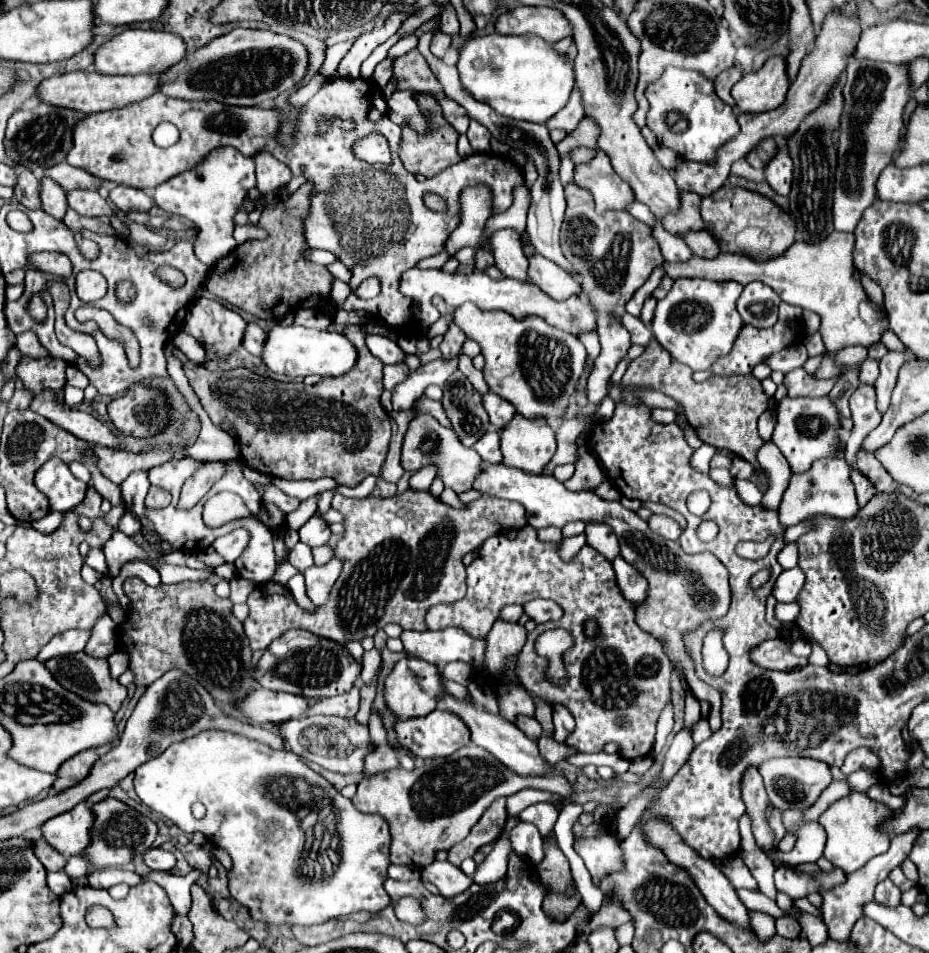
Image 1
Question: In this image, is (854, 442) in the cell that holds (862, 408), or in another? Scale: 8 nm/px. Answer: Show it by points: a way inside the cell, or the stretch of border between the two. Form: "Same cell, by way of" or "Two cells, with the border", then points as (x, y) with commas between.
Same cell, by way of (858, 419)

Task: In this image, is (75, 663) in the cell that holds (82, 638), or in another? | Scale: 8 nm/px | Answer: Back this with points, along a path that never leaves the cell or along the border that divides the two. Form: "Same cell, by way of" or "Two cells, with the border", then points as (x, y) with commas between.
Two cells, with the border (45, 664), (48, 660), (51, 660), (52, 658), (68, 655), (71, 653), (79, 653), (79, 651), (84, 650)

